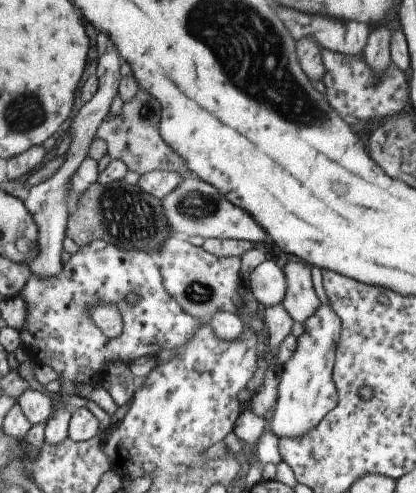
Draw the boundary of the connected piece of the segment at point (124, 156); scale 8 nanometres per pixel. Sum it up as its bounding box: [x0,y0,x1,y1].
[96,89,190,177]

